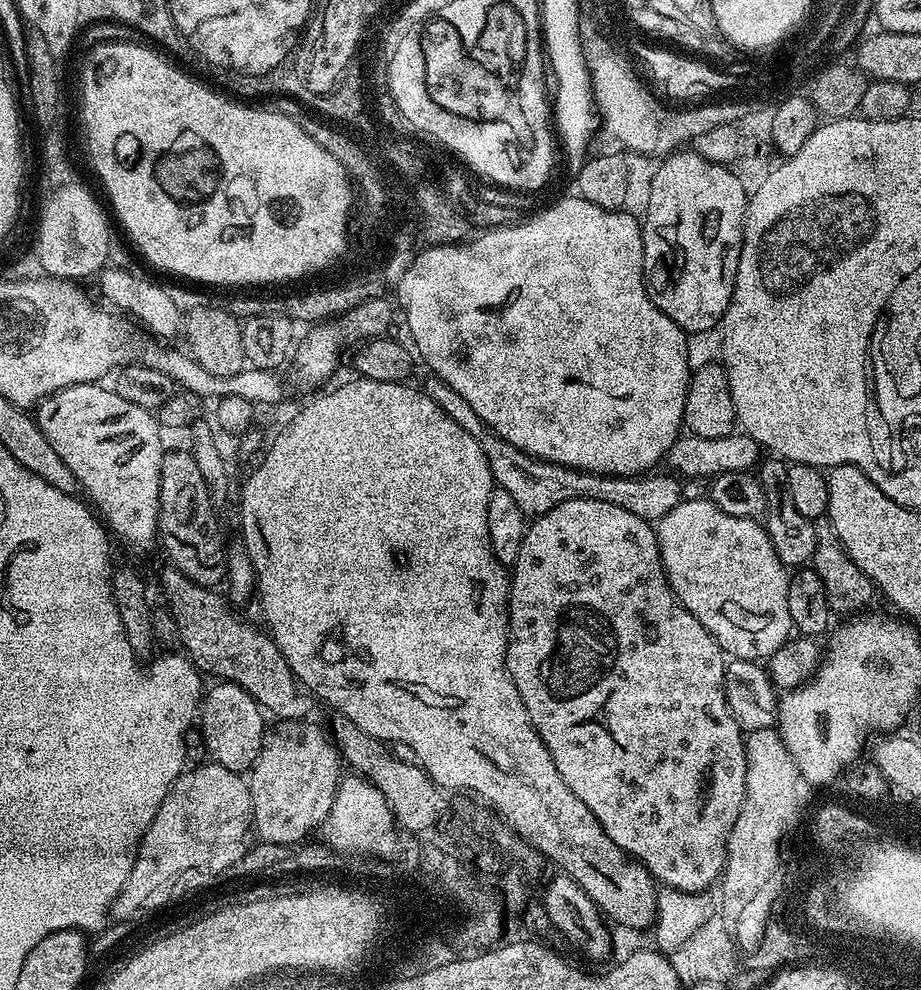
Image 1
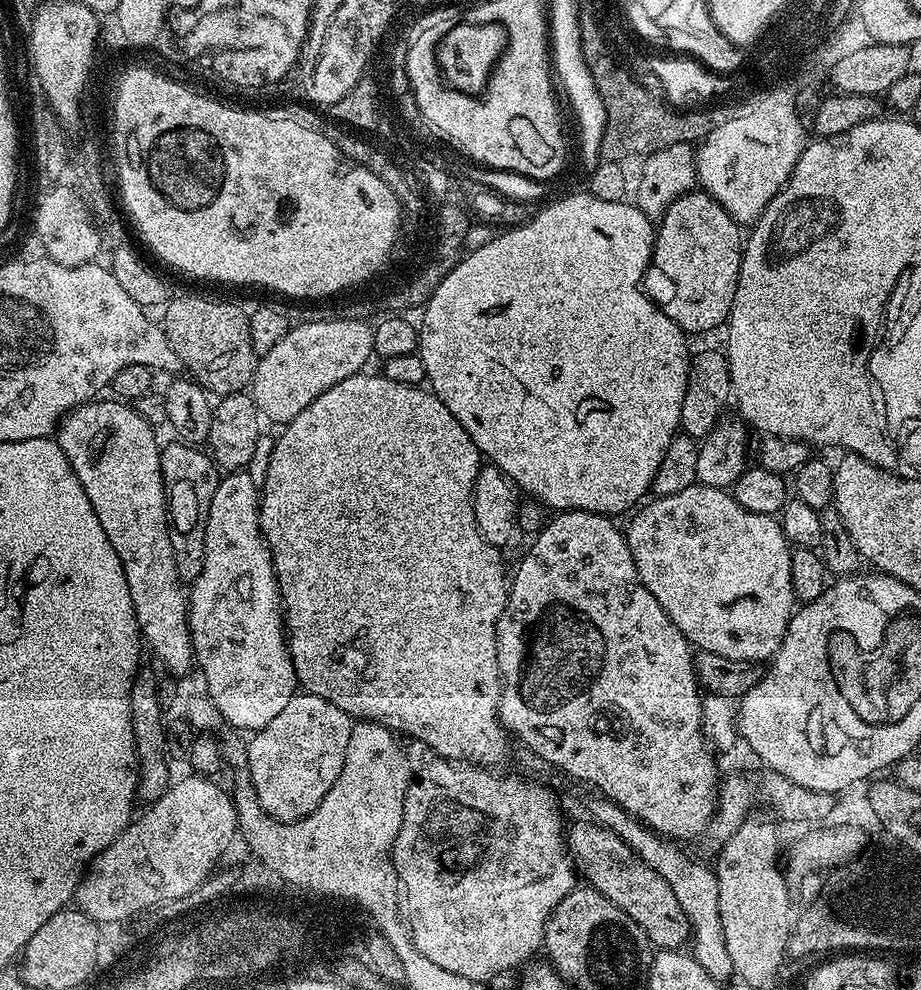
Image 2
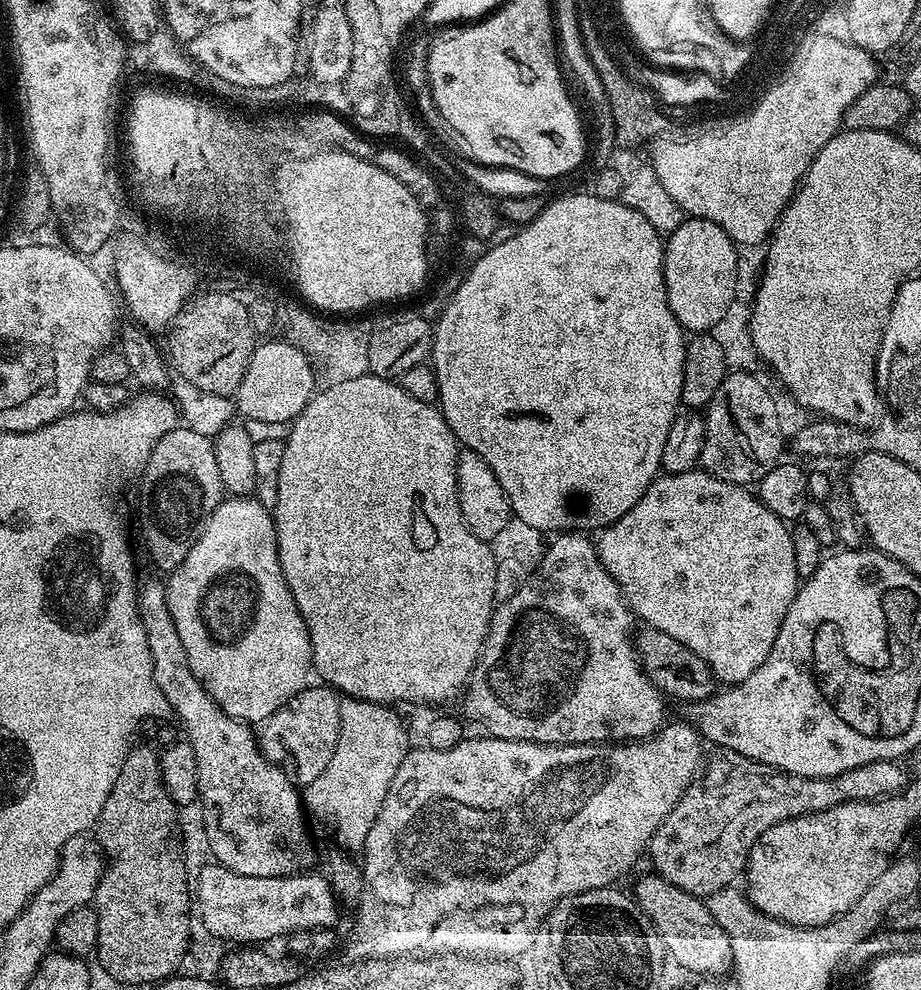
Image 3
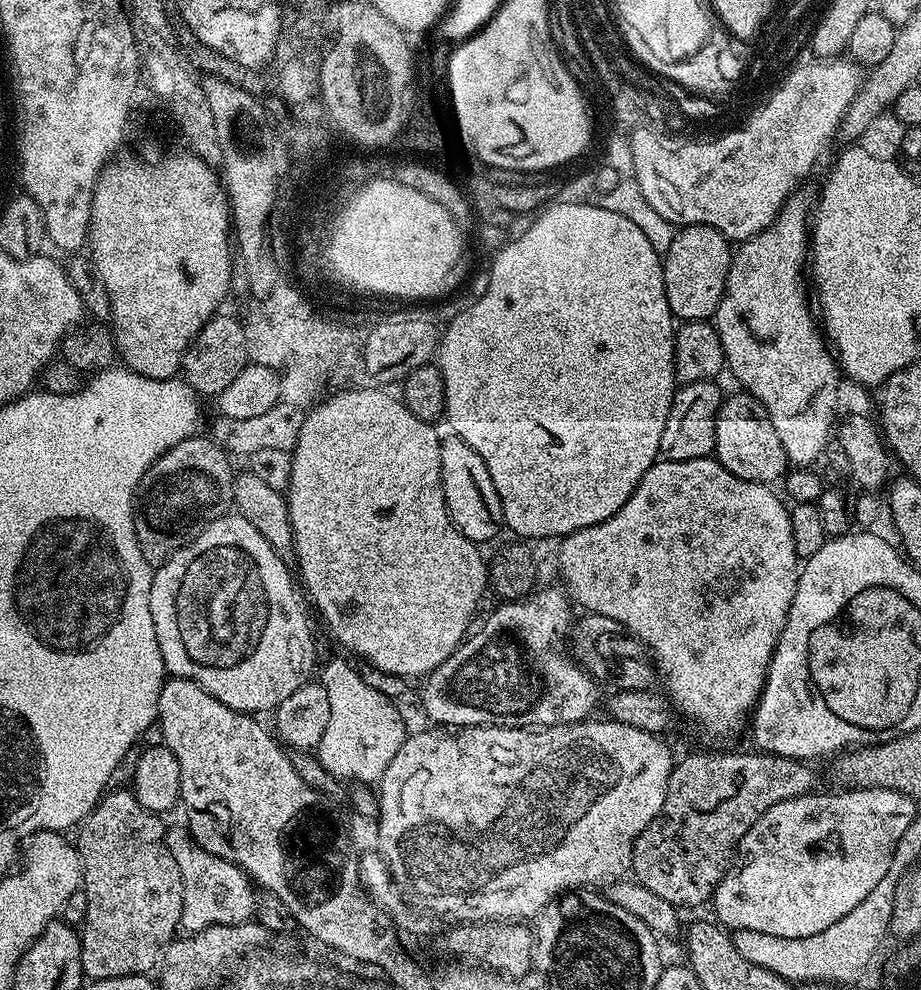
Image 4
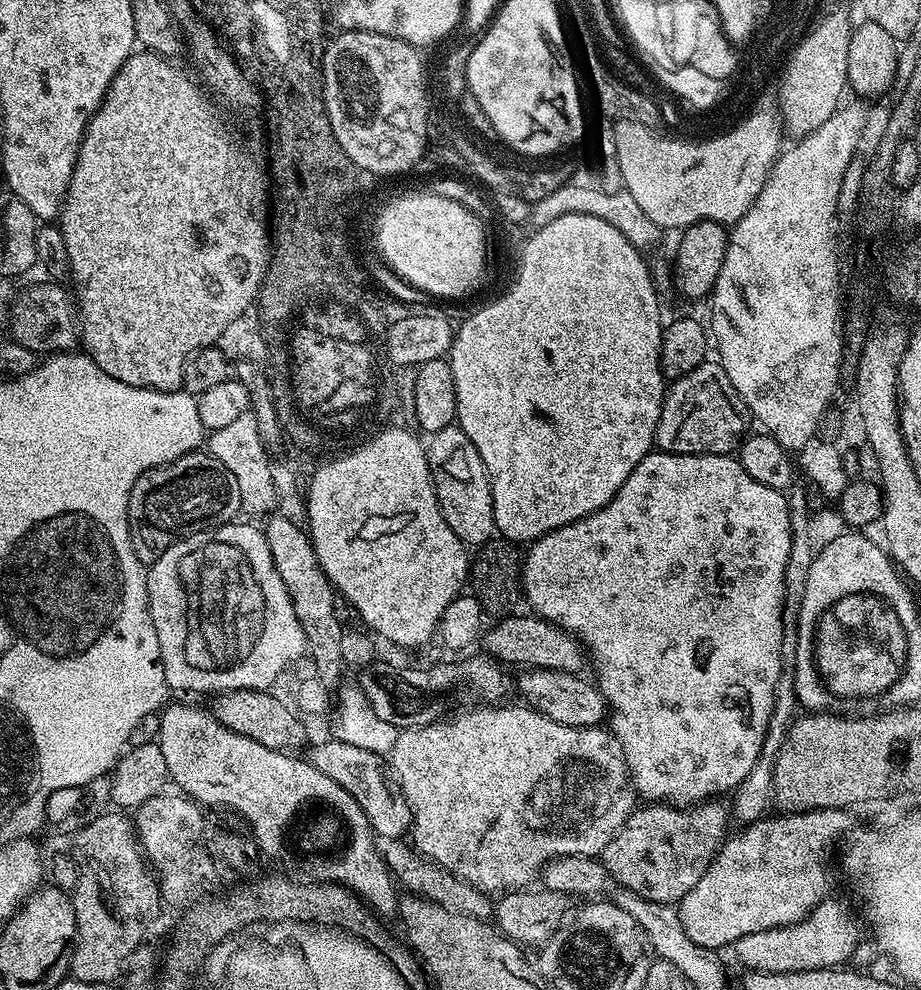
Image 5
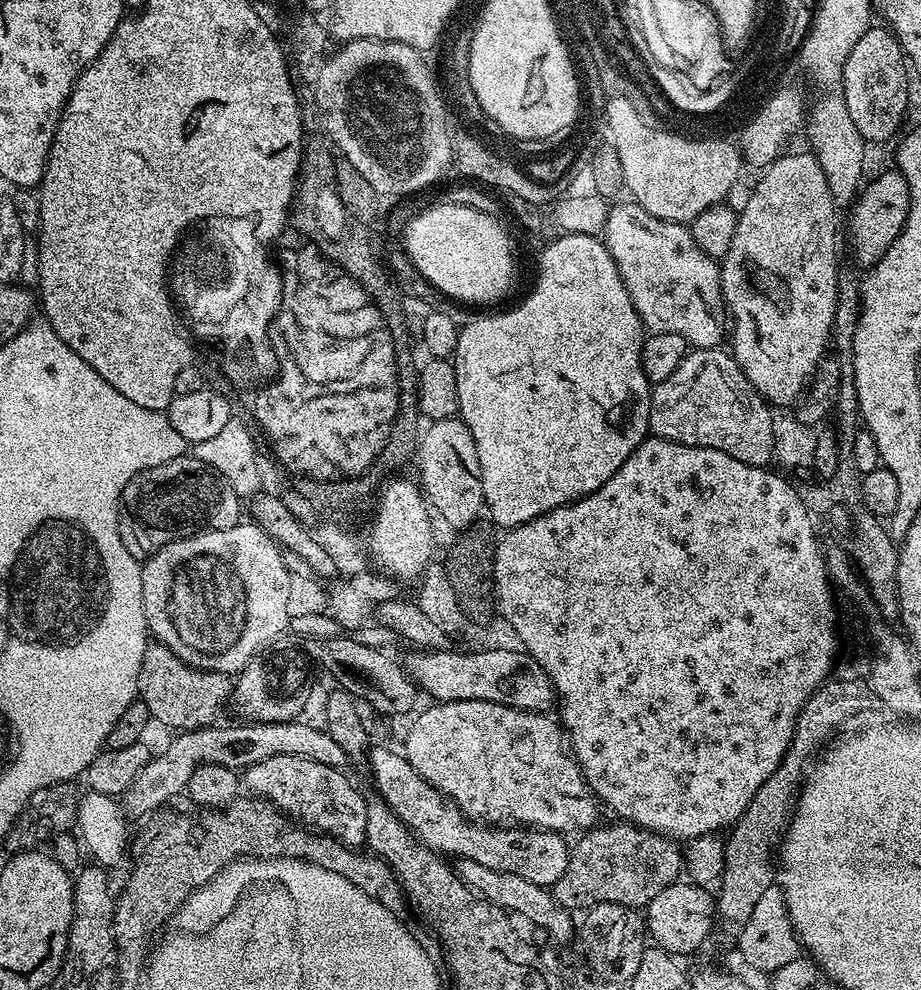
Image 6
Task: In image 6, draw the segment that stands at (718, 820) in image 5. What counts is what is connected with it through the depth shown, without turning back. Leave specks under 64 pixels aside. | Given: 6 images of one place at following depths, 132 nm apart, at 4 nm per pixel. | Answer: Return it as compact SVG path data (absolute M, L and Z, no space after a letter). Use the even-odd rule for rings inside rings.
M616 822L613 828L593 826L579 837L577 844L571 845L566 862L566 874L551 885L552 896L564 908L571 904L580 906L582 902L607 904L610 900L619 900L619 906L644 910L656 894L662 893L671 884L677 883L682 876L682 848L677 841L669 840L631 822Z

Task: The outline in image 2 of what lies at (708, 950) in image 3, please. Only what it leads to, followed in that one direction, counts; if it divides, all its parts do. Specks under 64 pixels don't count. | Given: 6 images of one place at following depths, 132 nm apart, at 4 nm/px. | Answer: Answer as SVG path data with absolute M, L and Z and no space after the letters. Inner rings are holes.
M591 822L576 824L567 829L566 843L570 859L579 875L586 879L587 887L600 892L618 910L630 914L638 926L648 935L648 940L660 950L680 950L689 943L692 927L686 918L686 910L682 910L678 898L674 898L674 890L670 890L670 882L651 868L618 834L606 830Z

